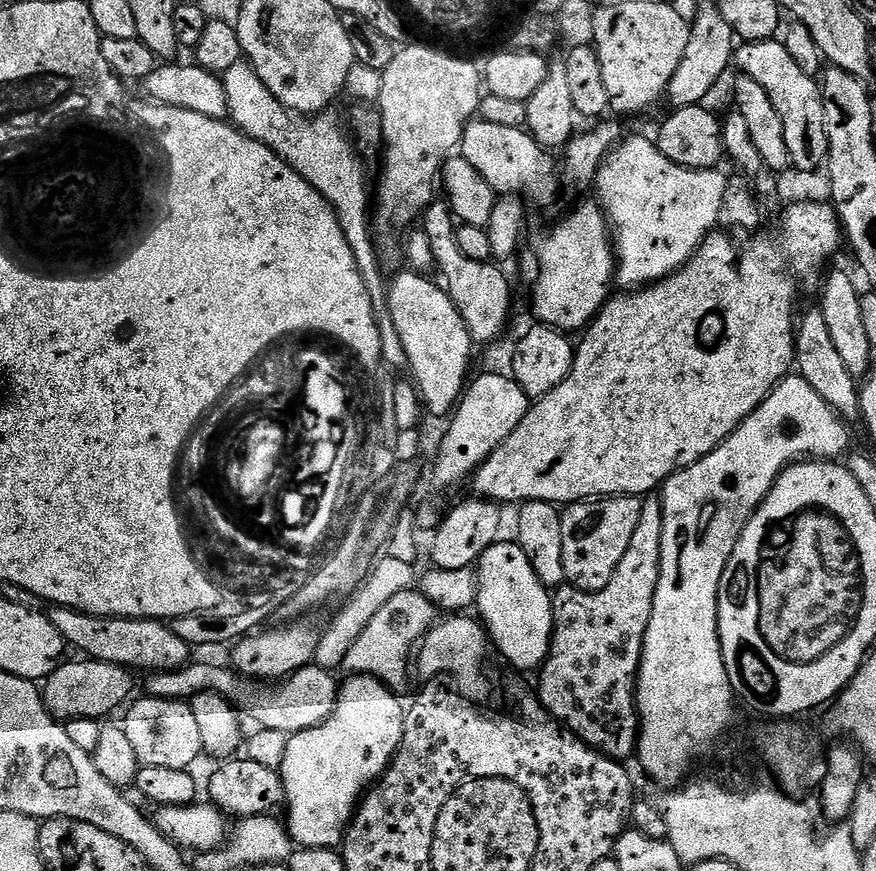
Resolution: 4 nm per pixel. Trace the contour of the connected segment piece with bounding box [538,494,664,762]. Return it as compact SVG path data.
M649 495L644 500L644 513L638 522L638 530L634 530L634 538L630 538L630 550L626 550L622 562L618 562L618 570L614 570L610 586L597 592L583 592L571 586L555 589L552 597L552 650L538 672L538 699L552 715L552 719L559 720L567 731L574 733L584 744L600 749L600 753L609 756L611 760L621 762L627 761L627 756L637 751L640 739L636 685L640 679L640 652L644 649L646 630L654 610L654 594L658 590L663 525L664 506L661 497Z

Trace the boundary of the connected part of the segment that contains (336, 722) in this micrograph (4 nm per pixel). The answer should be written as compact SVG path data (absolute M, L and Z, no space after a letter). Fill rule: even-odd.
M353 676L347 677L348 681L339 685L336 693L336 708L330 714L330 718L326 718L326 722L322 722L318 726L314 726L310 730L302 730L301 732L291 733L287 737L288 745L284 748L284 757L278 763L278 771L282 782L284 783L284 799L286 801L286 809L288 808L288 821L286 827L288 833L292 835L293 841L301 848L335 848L339 849L344 843L344 833L347 832L349 824L352 823L352 817L361 803L362 797L366 790L371 789L376 781L383 776L384 771L388 769L388 765L392 762L398 746L402 742L402 734L404 733L404 714L405 705L402 703L401 697L392 692L391 689L384 684L384 681L376 679L375 676Z

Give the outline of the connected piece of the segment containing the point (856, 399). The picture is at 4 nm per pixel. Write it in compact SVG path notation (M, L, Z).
M812 306L812 309L799 317L795 325L796 333L796 359L795 367L798 369L799 376L822 398L826 398L828 405L834 409L845 421L852 422L860 416L860 388L858 387L857 377L846 370L842 363L842 357L838 354L838 349L834 347L834 341L830 339L830 329L826 327L826 318L820 313L819 307Z

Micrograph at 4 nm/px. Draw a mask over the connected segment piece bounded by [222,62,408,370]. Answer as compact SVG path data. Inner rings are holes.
M241 62L230 66L230 70L222 73L224 89L228 102L228 115L231 123L250 138L262 142L274 154L283 158L295 172L302 174L326 202L330 202L336 211L342 232L346 234L346 242L350 242L350 250L354 250L354 262L366 282L366 290L370 294L370 302L374 310L374 323L381 332L381 358L390 369L408 368L406 346L402 346L402 338L398 338L398 330L394 326L394 318L390 318L388 305L388 284L384 272L380 269L380 258L376 254L374 232L370 227L370 184L364 173L364 164L356 153L357 145L344 133L338 117L332 110L325 110L316 115L297 114L291 112L285 104L278 102L270 90L258 78L254 66Z

